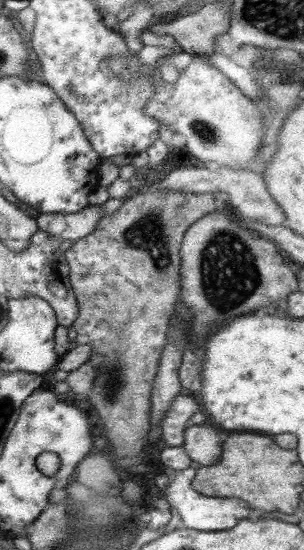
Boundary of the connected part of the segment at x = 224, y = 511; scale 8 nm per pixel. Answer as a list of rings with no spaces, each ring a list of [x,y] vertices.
[[[194,468],[174,472],[170,484],[161,490],[164,499],[169,503],[169,508],[172,507],[178,512],[182,527],[196,531],[222,531],[222,529],[232,529],[240,519],[246,519],[250,515],[250,507],[243,499],[207,496],[196,491],[192,487],[192,480],[196,474],[197,470]]]

